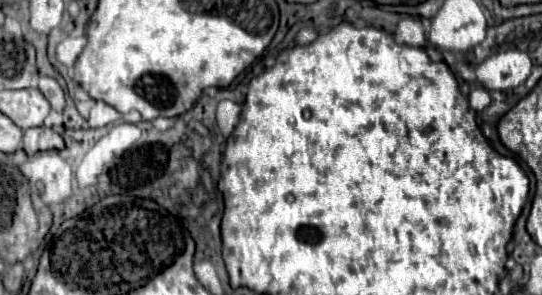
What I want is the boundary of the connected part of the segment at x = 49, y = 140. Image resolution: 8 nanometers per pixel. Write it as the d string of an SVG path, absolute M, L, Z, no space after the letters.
M33 127L33 129L27 129L23 135L23 149L27 155L33 155L45 149L63 149L63 147L65 147L63 137L47 127Z

